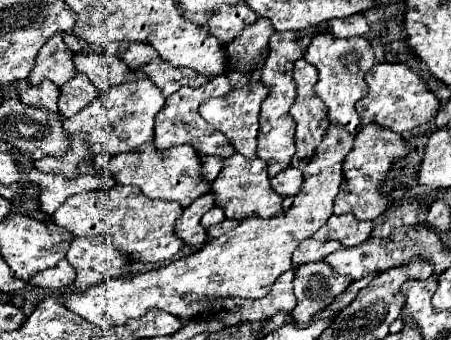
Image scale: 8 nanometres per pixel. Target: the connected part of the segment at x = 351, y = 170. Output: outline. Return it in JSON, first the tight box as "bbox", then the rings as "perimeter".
{"bbox":[334,124,406,220],"perimeter":[[[376,124],[364,126],[360,130],[360,134],[356,134],[356,138],[354,138],[354,150],[344,160],[344,178],[348,180],[348,188],[338,192],[338,196],[334,200],[334,214],[350,212],[358,220],[378,218],[388,208],[388,200],[384,198],[380,184],[384,182],[392,164],[404,156],[406,156],[406,152],[404,152],[404,142],[402,142],[400,134],[386,130],[382,126],[376,126]]]}

